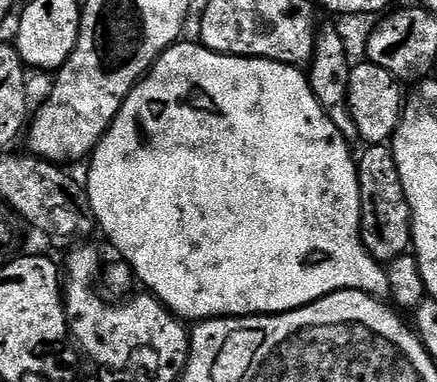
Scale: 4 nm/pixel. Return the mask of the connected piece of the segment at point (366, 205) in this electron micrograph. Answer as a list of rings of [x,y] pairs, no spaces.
[[[388,144],[379,146],[365,145],[364,151],[359,151],[358,161],[356,163],[356,171],[358,172],[358,192],[360,193],[360,243],[366,248],[366,252],[370,252],[370,256],[378,263],[387,264],[390,260],[394,260],[394,256],[402,256],[409,253],[410,250],[410,215],[408,213],[408,201],[404,195],[402,188],[402,180],[398,176],[398,164],[392,155],[392,147]]]

